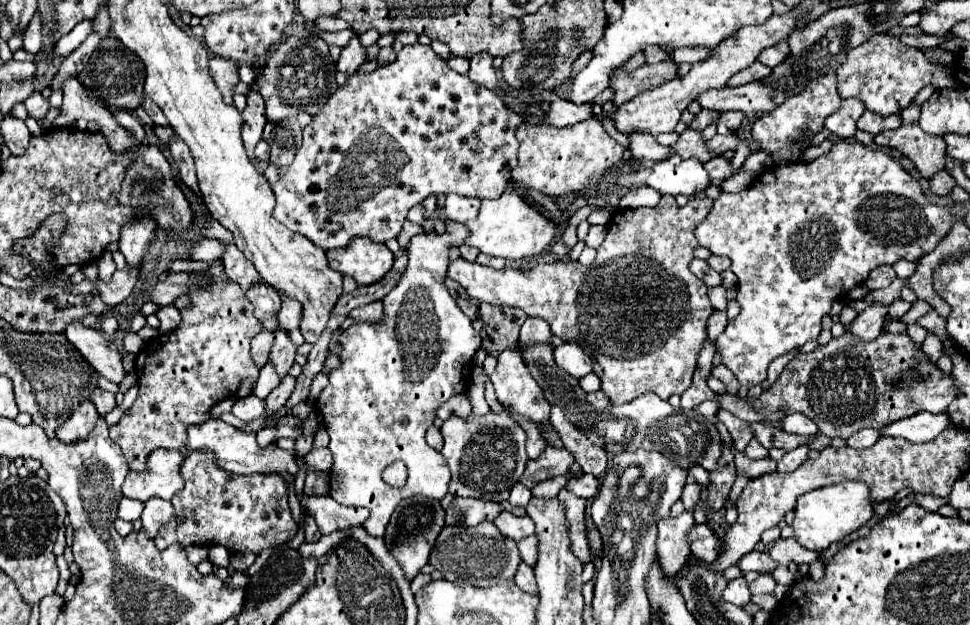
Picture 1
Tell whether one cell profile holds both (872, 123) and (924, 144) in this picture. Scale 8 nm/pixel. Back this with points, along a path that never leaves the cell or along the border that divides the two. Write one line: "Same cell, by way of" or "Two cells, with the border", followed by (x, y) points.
Two cells, with the border (874, 136), (876, 136), (878, 133), (881, 133), (882, 131), (899, 129), (903, 125), (903, 123)

